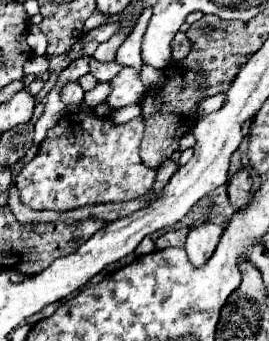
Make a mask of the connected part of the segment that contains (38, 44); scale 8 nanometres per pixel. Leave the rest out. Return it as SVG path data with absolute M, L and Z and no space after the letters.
M32 25L32 27L30 27L28 45L34 49L36 55L46 55L46 37L44 37L44 33L38 29L38 25Z

